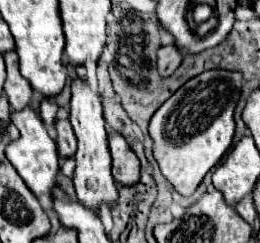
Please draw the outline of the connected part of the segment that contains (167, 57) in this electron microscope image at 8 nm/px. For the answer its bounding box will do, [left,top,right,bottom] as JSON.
[158,44,182,76]

